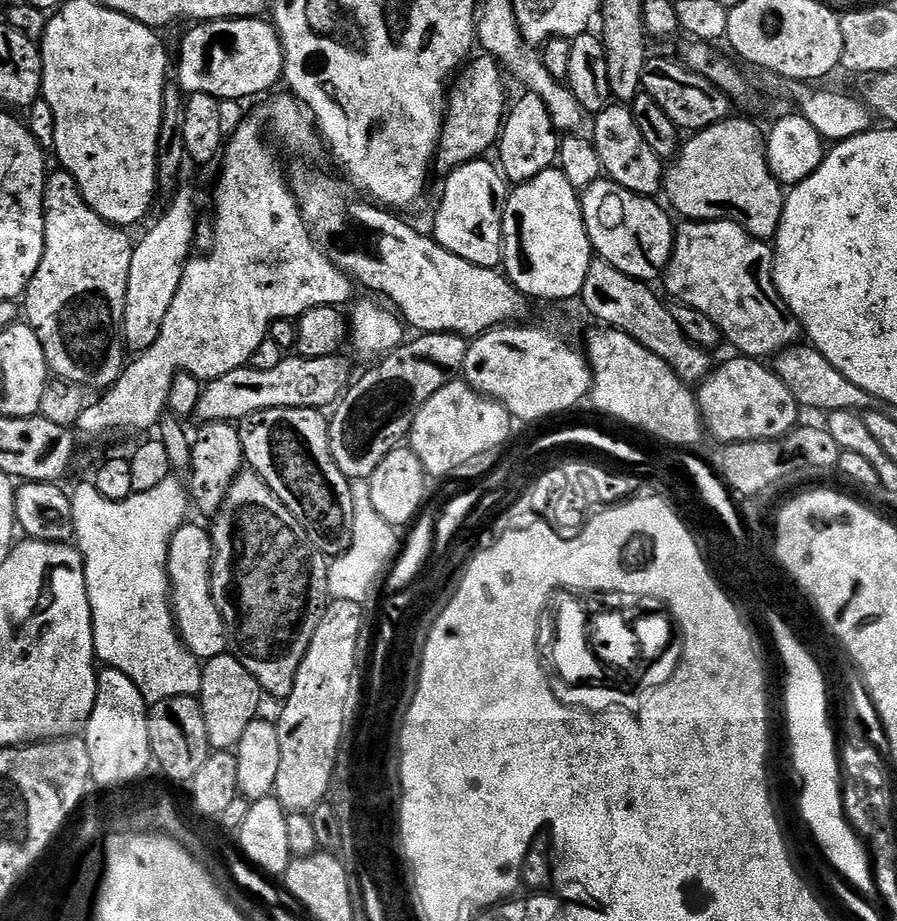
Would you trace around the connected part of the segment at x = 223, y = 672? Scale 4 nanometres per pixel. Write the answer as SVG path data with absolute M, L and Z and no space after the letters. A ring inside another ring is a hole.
M225 654L207 661L202 668L202 686L198 697L202 706L202 718L206 718L208 746L212 750L232 750L242 738L246 726L257 719L262 693L254 674L238 662L238 658Z

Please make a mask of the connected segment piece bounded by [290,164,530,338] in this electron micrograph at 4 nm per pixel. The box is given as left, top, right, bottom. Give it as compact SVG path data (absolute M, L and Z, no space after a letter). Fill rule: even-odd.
M300 164L293 172L290 172L290 187L292 196L296 199L296 204L300 207L300 213L304 219L304 225L308 227L308 233L315 244L316 249L320 255L326 257L330 262L334 262L336 268L341 268L347 276L352 277L357 285L360 284L364 288L369 288L372 292L381 292L388 300L393 300L397 304L399 315L402 317L403 323L409 329L417 328L415 331L420 334L427 334L430 332L449 332L455 336L462 336L465 338L475 338L484 335L485 332L491 332L493 328L511 325L530 305L529 297L522 295L519 290L508 281L508 277L504 275L503 271L487 268L486 266L474 266L474 262L466 262L466 258L458 258L458 254L450 254L450 250L443 248L435 238L431 235L419 232L416 228L411 228L404 220L399 220L397 213L392 210L381 210L375 203L369 202L367 199L355 200L352 196L347 196L344 193L344 188L336 180L331 180L330 177L322 174L316 168L307 168L306 165Z

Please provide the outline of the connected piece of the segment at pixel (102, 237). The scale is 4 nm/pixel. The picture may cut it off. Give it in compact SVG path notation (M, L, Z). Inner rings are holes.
M49 171L44 182L44 253L34 278L30 278L24 290L22 316L31 323L34 334L38 334L38 342L42 342L49 369L59 379L85 389L107 390L126 367L125 345L112 343L118 340L122 332L134 240L124 233L127 231L123 227L103 220L84 201L78 182L70 173L55 171Z

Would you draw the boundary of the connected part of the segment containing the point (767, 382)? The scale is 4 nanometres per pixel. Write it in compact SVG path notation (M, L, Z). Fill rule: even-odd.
M743 354L733 355L733 360L728 360L724 365L713 367L712 371L704 377L702 383L699 385L698 391L696 392L696 405L700 408L700 416L704 419L704 426L709 437L712 436L716 440L720 440L721 445L726 444L737 444L738 442L750 442L758 440L775 440L778 437L784 436L786 433L797 427L799 423L798 414L800 414L800 407L796 399L790 390L786 389L785 383L773 372L765 363L762 363L759 359L751 359Z

